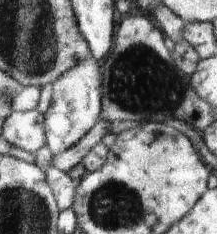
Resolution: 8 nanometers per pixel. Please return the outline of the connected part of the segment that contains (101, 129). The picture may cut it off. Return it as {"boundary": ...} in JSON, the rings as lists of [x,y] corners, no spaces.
{"boundary":[[[103,117],[84,135],[75,146],[69,150],[65,150],[58,157],[53,157],[53,167],[59,168],[63,173],[67,173],[73,169],[75,165],[82,161],[82,159],[103,139],[103,136],[109,132],[109,127],[112,123],[105,120]]]}

